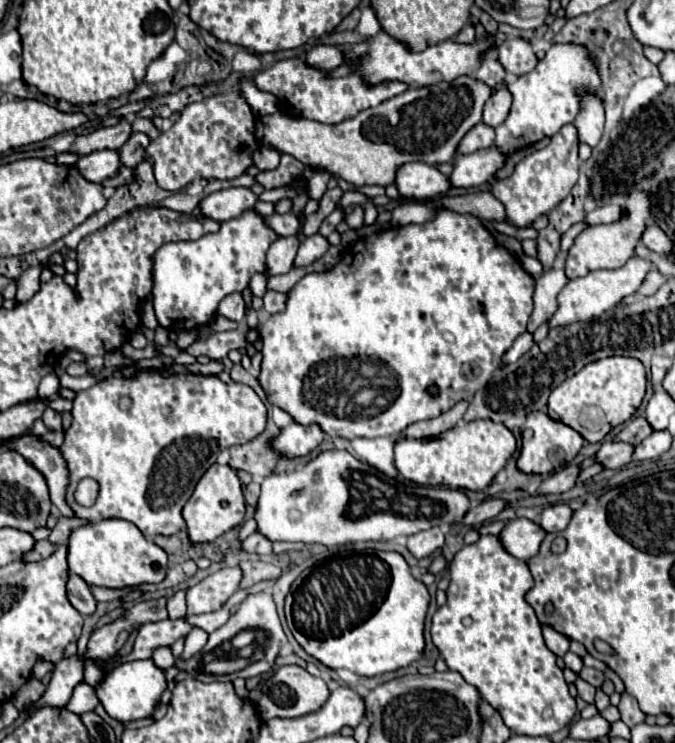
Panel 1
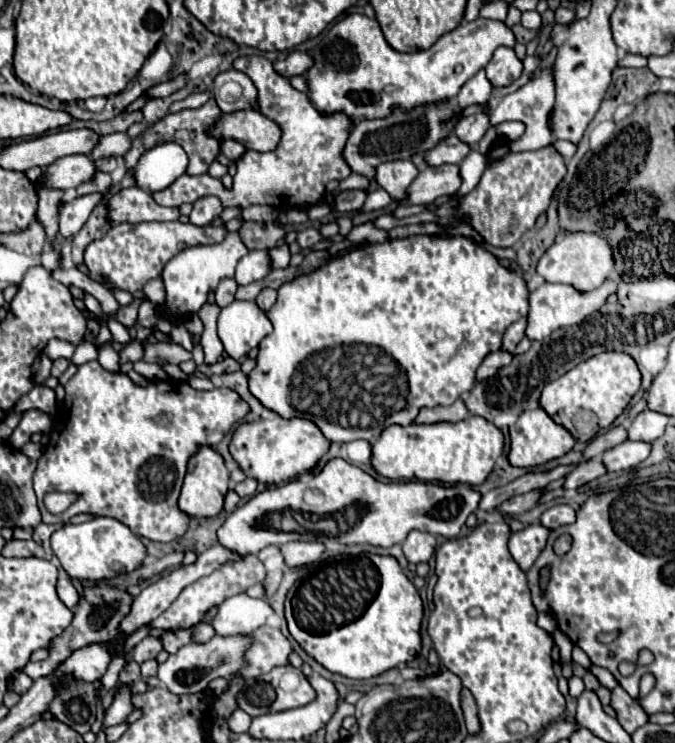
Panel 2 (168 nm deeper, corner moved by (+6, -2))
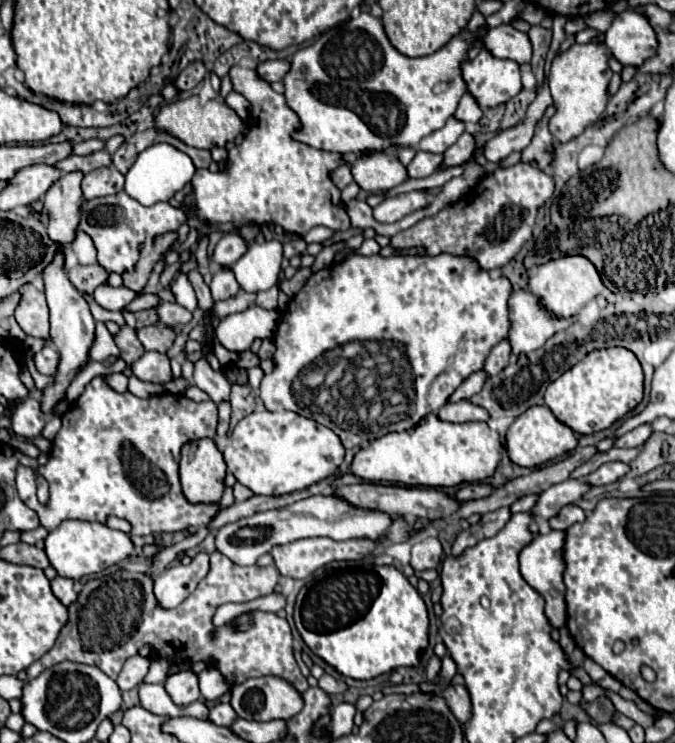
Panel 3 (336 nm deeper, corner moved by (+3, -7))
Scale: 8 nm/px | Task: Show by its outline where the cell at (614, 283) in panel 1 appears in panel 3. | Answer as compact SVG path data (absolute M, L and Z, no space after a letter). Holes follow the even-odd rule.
M526 289L526 291L512 293L510 321L512 321L512 329L508 333L508 339L512 343L512 351L520 355L542 347L554 333L574 325L578 317L576 315L558 317L550 313L542 305L540 297Z

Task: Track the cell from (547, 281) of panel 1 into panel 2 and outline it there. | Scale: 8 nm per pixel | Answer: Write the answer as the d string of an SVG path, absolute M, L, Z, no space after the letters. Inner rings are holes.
M521 318L521 320L513 322L513 324L505 330L501 350L507 350L507 352L513 352L513 350L515 350L515 346L519 344L519 340L525 336L525 324L527 324L527 320Z

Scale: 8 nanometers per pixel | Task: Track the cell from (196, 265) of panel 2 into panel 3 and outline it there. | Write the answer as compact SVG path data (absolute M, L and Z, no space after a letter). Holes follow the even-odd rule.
M180 271L178 277L172 281L172 293L176 297L176 303L180 303L182 307L186 307L188 311L196 309L196 293L184 271Z

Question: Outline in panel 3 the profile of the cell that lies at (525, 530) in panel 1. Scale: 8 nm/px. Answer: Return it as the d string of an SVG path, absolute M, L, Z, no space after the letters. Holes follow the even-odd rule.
M550 531L548 535L536 535L522 551L520 551L520 573L530 587L534 587L546 599L546 617L554 629L562 629L566 625L566 605L564 605L564 583L562 583L562 543L564 531Z

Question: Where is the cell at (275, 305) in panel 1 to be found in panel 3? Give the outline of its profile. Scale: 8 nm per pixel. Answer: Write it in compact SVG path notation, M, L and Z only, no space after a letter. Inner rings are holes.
M272 287L268 291L260 291L256 297L256 305L264 307L264 309L276 309L278 303L278 287Z

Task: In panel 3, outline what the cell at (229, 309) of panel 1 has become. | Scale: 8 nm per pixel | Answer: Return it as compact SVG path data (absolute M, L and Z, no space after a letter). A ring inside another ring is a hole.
M218 269L214 273L214 279L210 283L210 291L212 291L212 297L216 301L230 299L238 289L240 289L240 285L238 285L238 281L230 269Z

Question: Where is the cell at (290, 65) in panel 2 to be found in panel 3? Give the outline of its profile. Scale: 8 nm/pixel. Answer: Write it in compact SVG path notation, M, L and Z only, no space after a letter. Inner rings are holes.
M264 61L256 67L256 71L262 79L266 79L268 83L274 83L274 81L284 79L284 75L290 71L290 63L288 61Z

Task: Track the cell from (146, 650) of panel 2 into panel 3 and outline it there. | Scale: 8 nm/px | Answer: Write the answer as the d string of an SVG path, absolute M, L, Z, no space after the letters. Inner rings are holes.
M134 655L130 657L126 663L124 663L124 669L120 671L116 683L122 691L128 691L136 685L140 685L148 673L148 667L150 667L150 659L148 657L142 657L142 655Z

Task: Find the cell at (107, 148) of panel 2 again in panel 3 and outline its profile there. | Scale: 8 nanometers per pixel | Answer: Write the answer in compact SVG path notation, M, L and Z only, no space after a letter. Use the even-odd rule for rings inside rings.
M88 139L88 141L80 141L74 145L74 155L90 155L96 151L102 151L106 147L104 141L100 139Z

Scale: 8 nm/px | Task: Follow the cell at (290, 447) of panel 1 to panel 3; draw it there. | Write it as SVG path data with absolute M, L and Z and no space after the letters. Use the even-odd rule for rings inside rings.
M254 411L234 427L224 461L228 471L254 495L284 495L334 475L344 461L344 447L334 431L298 413Z

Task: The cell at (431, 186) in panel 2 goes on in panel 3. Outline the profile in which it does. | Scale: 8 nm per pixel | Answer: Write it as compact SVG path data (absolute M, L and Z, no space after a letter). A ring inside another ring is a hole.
M412 191L412 193L402 193L394 195L390 199L384 199L378 207L374 207L374 219L380 223L396 223L408 213L422 209L428 205L428 191Z

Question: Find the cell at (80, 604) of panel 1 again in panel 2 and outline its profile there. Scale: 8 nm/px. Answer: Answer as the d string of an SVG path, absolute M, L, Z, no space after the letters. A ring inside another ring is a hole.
M61 570L61 574L59 574L59 582L57 582L57 594L59 594L59 598L63 600L63 604L67 606L67 608L75 608L77 606L77 602L79 602L79 594L77 594L77 590L75 590L75 586L71 584L71 580L69 580L69 576Z

